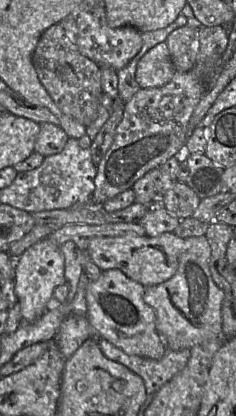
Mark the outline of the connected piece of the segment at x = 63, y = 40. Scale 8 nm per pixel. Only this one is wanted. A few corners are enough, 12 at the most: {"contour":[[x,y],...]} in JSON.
{"contour":[[60,23],[33,53],[41,84],[85,127],[103,96],[101,68]]}

